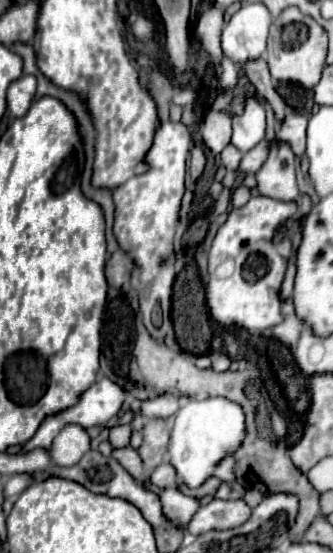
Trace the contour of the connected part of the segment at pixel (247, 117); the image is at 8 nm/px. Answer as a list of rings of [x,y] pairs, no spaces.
[[[248,97],[244,113],[232,119],[232,145],[238,151],[246,153],[264,139],[264,129],[266,129],[266,111],[254,97]]]

